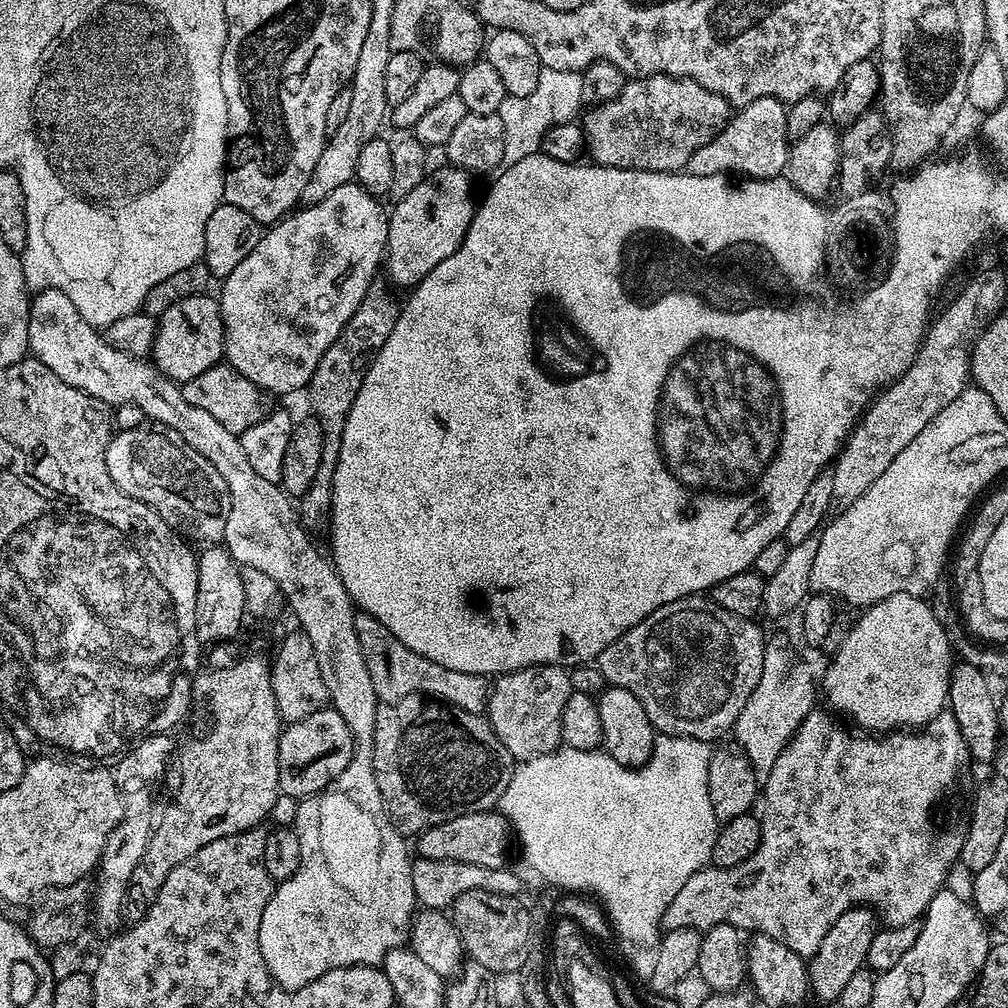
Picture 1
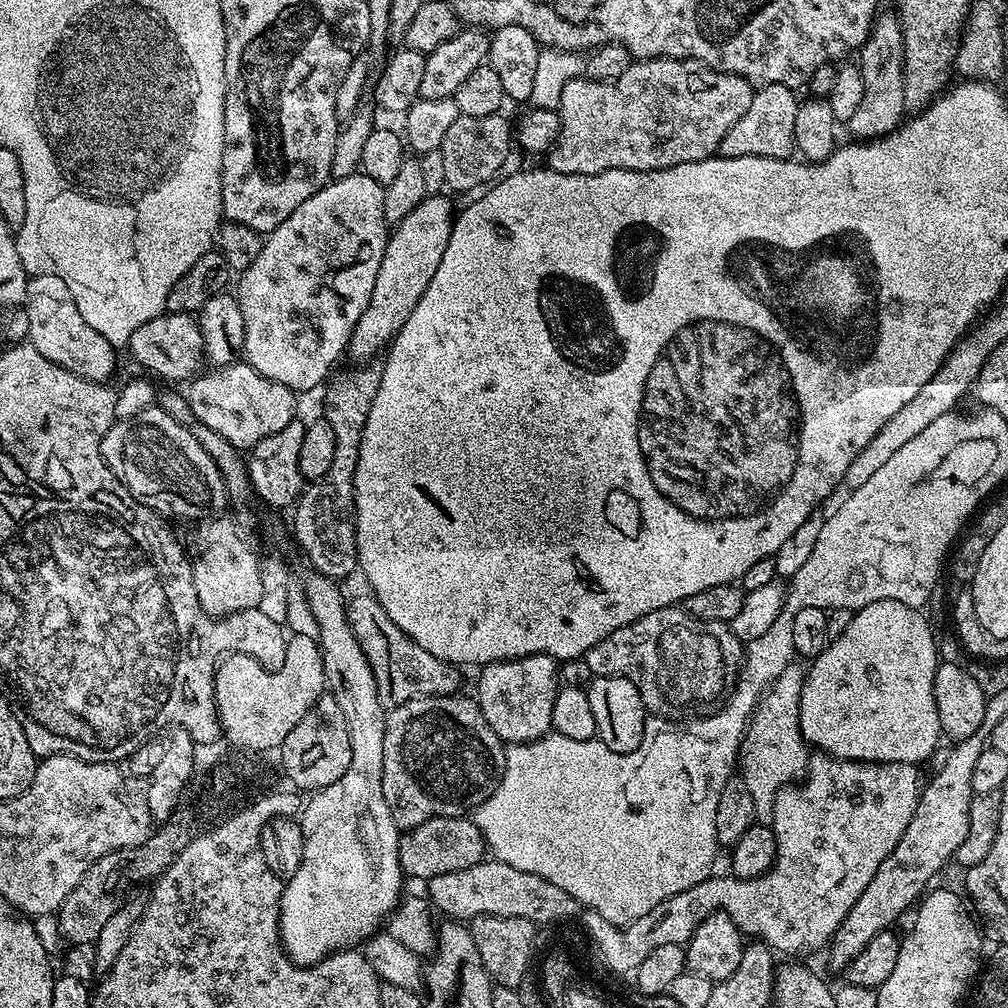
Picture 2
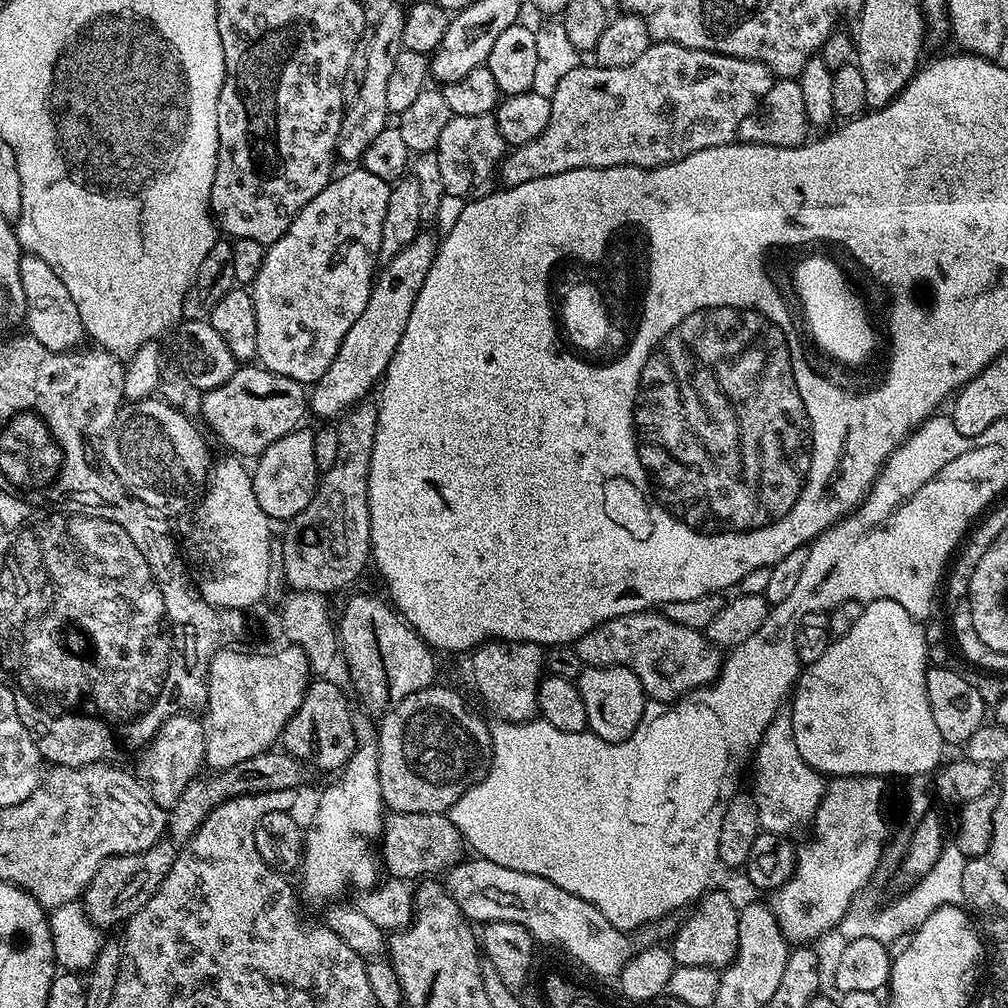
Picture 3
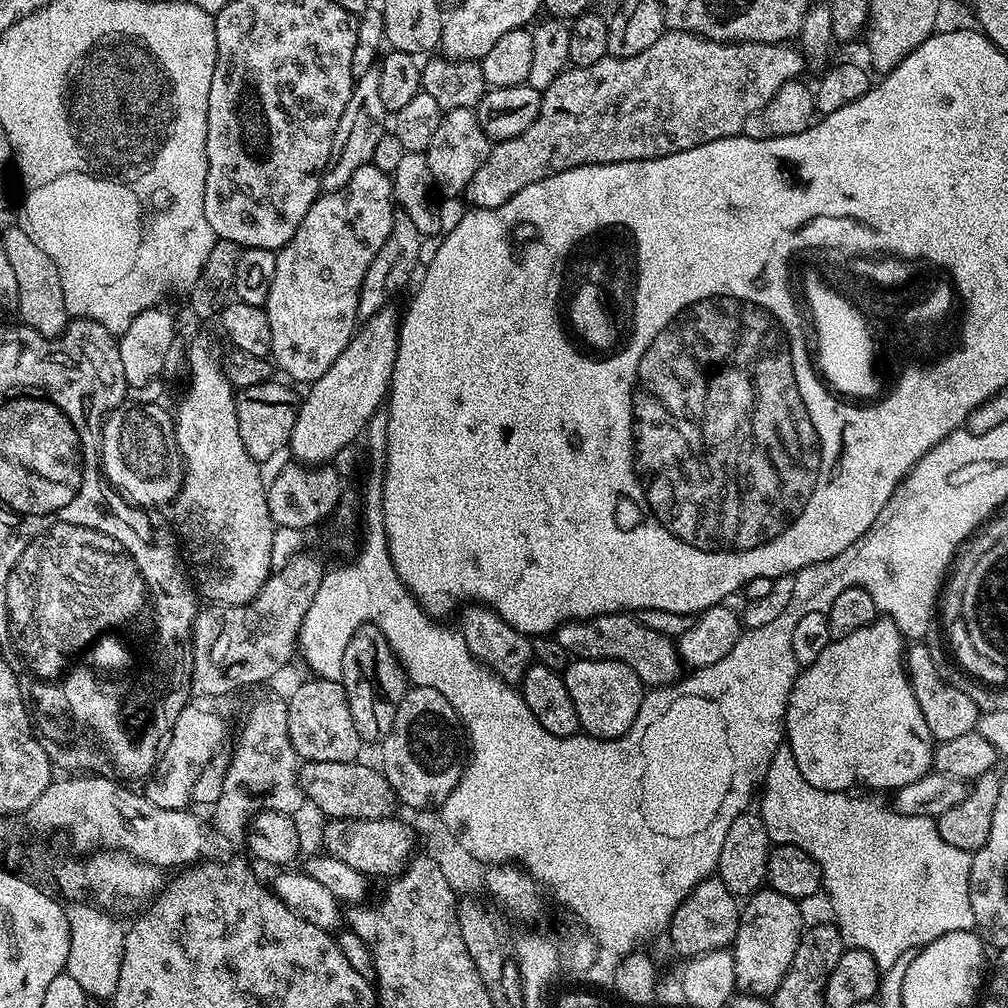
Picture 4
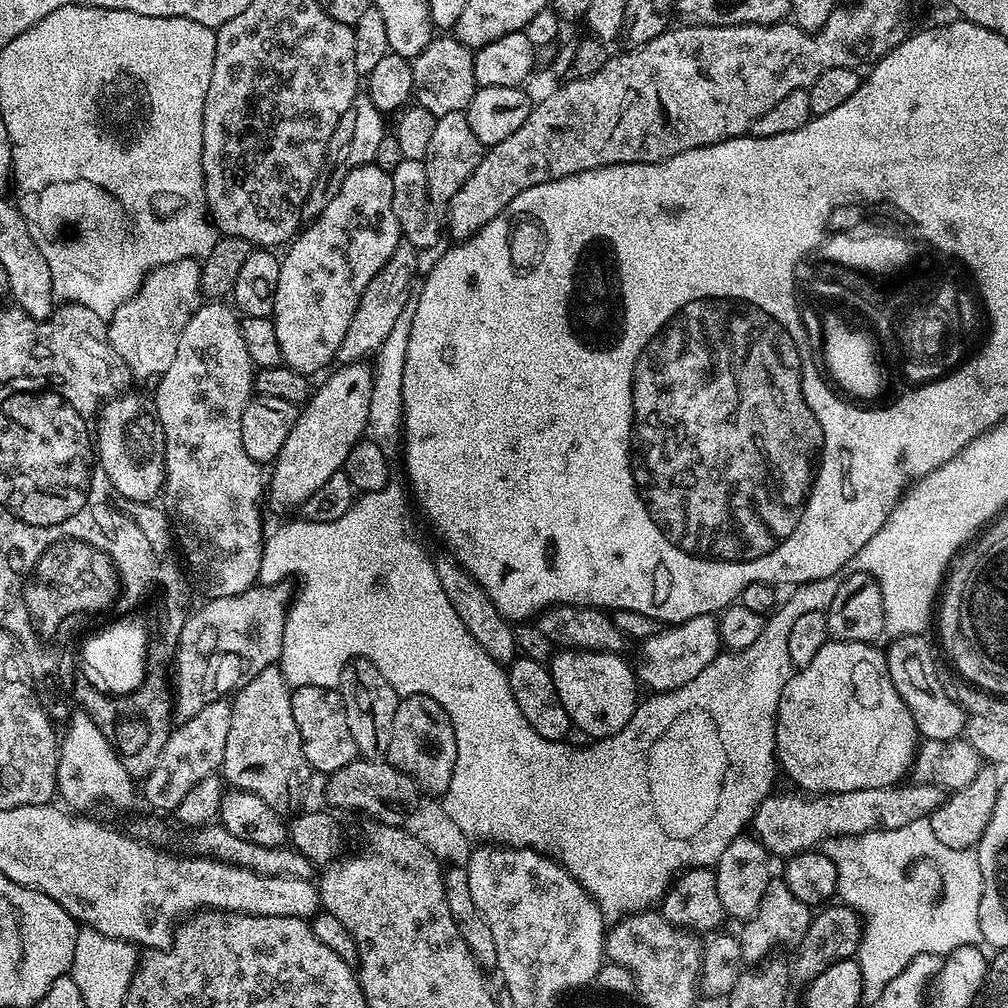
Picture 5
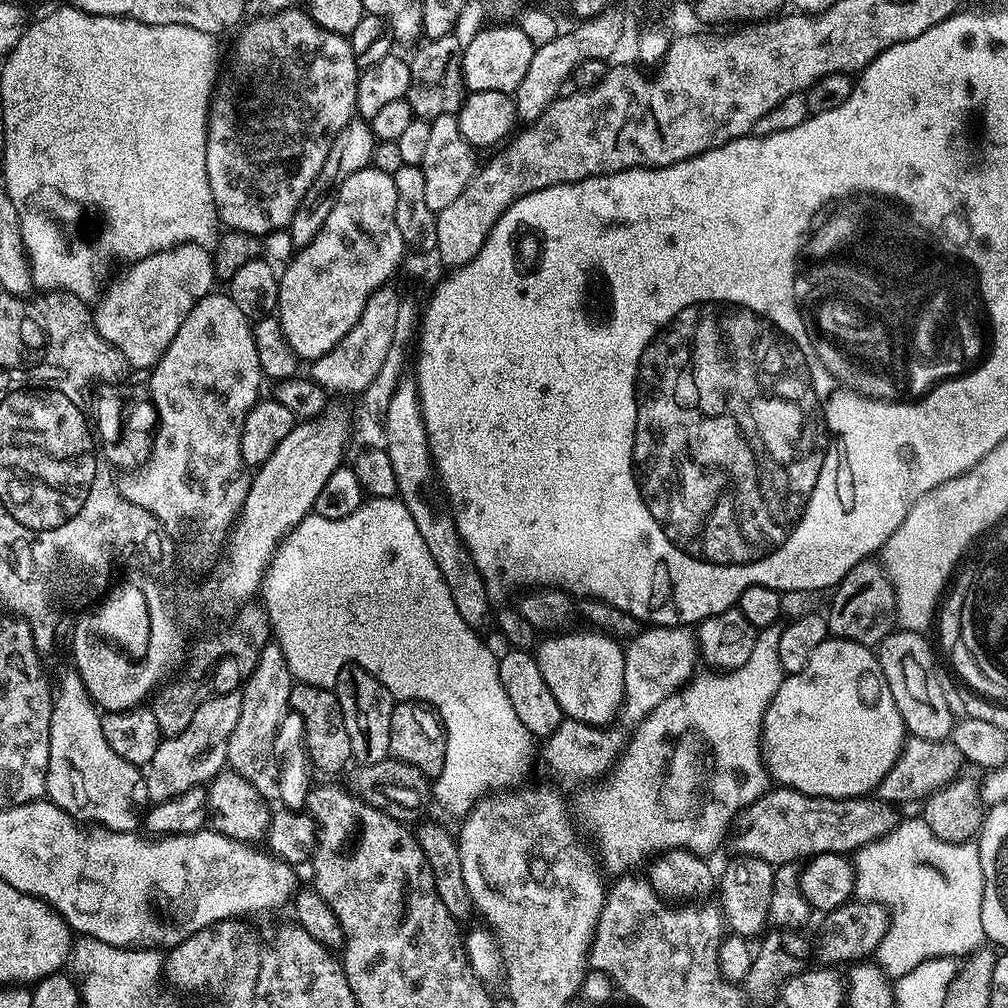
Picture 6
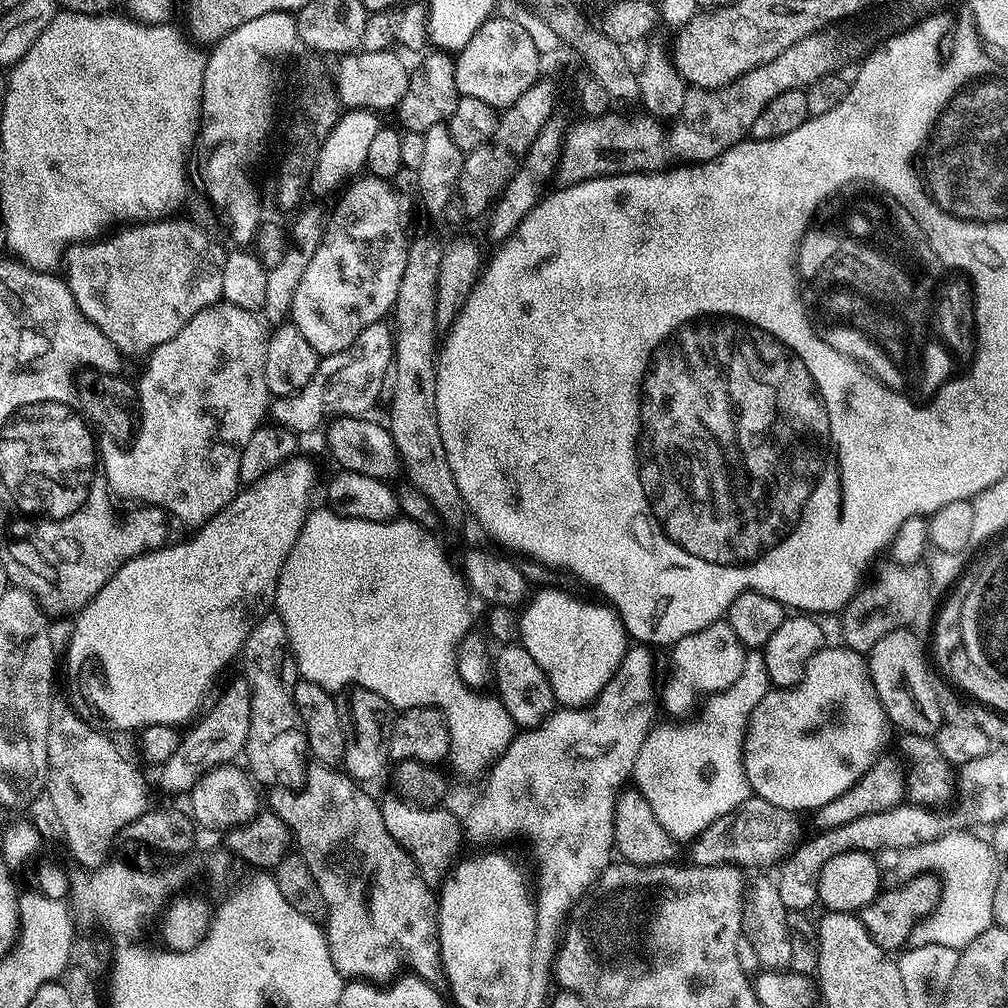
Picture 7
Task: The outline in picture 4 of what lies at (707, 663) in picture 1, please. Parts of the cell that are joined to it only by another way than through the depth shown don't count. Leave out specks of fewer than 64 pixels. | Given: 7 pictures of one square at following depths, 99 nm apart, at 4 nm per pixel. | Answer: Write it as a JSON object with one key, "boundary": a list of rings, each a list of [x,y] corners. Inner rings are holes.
{"boundary":[[[610,612],[607,616],[592,616],[589,620],[569,620],[563,625],[559,639],[569,657],[577,660],[617,660],[630,666],[630,670],[634,670],[646,686],[675,684],[682,676],[682,661],[673,637],[642,626],[639,619],[628,614]]]}

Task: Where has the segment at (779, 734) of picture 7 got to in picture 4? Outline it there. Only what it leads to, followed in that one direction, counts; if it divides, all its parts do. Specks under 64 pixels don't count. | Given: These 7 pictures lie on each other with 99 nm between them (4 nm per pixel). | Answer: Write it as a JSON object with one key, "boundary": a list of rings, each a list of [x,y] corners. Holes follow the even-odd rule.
{"boundary":[[[877,618],[864,628],[856,629],[840,640],[833,640],[818,654],[818,662],[807,665],[797,675],[788,695],[788,708],[784,711],[784,730],[786,747],[794,754],[794,762],[798,762],[798,770],[802,770],[802,778],[810,782],[818,790],[827,792],[848,792],[855,784],[861,784],[861,789],[889,788],[895,790],[922,778],[934,764],[934,741],[930,734],[930,726],[926,726],[926,718],[922,718],[922,710],[918,706],[918,698],[914,698],[914,690],[908,681],[906,671],[906,637],[898,630],[898,626],[887,618]]]}

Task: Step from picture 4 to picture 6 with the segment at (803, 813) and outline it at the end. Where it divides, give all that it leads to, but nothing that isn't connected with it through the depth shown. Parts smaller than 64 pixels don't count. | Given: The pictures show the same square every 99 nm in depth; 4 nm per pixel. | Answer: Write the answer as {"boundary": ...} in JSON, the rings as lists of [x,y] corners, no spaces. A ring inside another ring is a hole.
{"boundary":[[[923,818],[901,819],[894,830],[869,844],[863,844],[854,853],[856,870],[855,899],[873,900],[890,910],[888,933],[874,948],[875,963],[883,968],[884,975],[897,978],[910,973],[919,963],[940,956],[962,958],[971,955],[985,941],[982,930],[982,874],[980,847],[975,841],[948,843],[934,834]]]}

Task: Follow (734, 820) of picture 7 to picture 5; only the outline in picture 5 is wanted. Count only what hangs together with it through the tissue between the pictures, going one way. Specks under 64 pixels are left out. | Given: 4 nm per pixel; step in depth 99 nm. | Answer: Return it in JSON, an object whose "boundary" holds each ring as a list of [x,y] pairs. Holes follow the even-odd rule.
{"boundary":[[[901,782],[890,788],[812,794],[807,798],[776,795],[770,794],[757,806],[750,828],[760,845],[773,857],[787,858],[823,845],[833,834],[859,834],[875,832],[877,828],[910,826],[910,822],[931,817],[946,792],[933,784]]]}

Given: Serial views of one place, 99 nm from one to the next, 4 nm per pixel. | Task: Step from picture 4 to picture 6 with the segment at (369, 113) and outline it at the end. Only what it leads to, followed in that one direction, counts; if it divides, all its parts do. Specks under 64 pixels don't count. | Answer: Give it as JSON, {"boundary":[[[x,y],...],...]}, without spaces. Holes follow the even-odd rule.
{"boundary":[[[353,118],[340,131],[338,138],[334,138],[330,146],[330,154],[322,165],[322,170],[318,170],[318,178],[314,178],[310,190],[302,194],[302,202],[298,202],[298,210],[294,210],[294,218],[288,223],[286,235],[292,239],[293,249],[299,250],[307,247],[310,242],[314,242],[318,230],[326,226],[326,218],[330,218],[330,210],[334,210],[338,190],[342,190],[342,182],[346,182],[350,174],[371,165],[372,152],[378,143],[377,137],[372,137],[372,127],[373,125],[363,118]]]}

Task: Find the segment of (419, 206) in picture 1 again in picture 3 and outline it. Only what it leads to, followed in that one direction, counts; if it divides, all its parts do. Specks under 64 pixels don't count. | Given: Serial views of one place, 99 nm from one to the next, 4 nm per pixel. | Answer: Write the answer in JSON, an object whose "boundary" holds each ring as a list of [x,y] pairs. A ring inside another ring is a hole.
{"boundary":[[[421,230],[393,260],[387,261],[379,269],[372,285],[372,293],[366,302],[366,310],[358,314],[354,326],[346,330],[346,338],[342,338],[342,346],[338,346],[338,354],[334,354],[334,362],[330,362],[330,370],[322,374],[310,392],[310,412],[316,416],[333,416],[339,418],[348,409],[359,404],[384,379],[384,372],[390,366],[390,358],[394,358],[394,350],[398,350],[398,342],[402,342],[402,334],[406,331],[406,322],[410,322],[410,310],[414,310],[414,302],[418,302],[418,290],[422,290],[422,282],[426,282],[426,274],[436,257],[437,237],[432,237],[427,230]]]}

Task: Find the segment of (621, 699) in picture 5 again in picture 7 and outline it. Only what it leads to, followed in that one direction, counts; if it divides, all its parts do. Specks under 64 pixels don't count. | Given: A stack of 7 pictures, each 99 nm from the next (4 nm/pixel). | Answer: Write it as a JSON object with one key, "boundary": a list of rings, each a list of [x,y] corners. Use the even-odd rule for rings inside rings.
{"boundary":[[[540,590],[536,597],[523,605],[520,612],[520,639],[524,649],[542,666],[542,674],[550,682],[556,695],[557,705],[566,708],[582,708],[592,703],[600,691],[610,682],[618,670],[625,652],[630,647],[629,637],[624,631],[624,624],[611,607],[600,604],[587,604],[584,600],[575,600],[564,590]]]}

